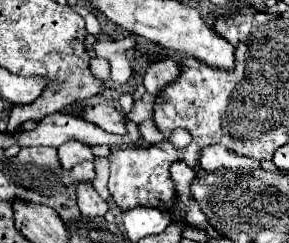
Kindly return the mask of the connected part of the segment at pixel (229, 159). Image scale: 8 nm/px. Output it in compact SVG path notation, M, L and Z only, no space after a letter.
M215 144L215 146L201 148L199 162L201 162L201 168L207 170L207 172L209 170L217 170L217 168L245 168L245 170L259 168L259 162L257 160L243 158L239 154L233 154L223 144Z

